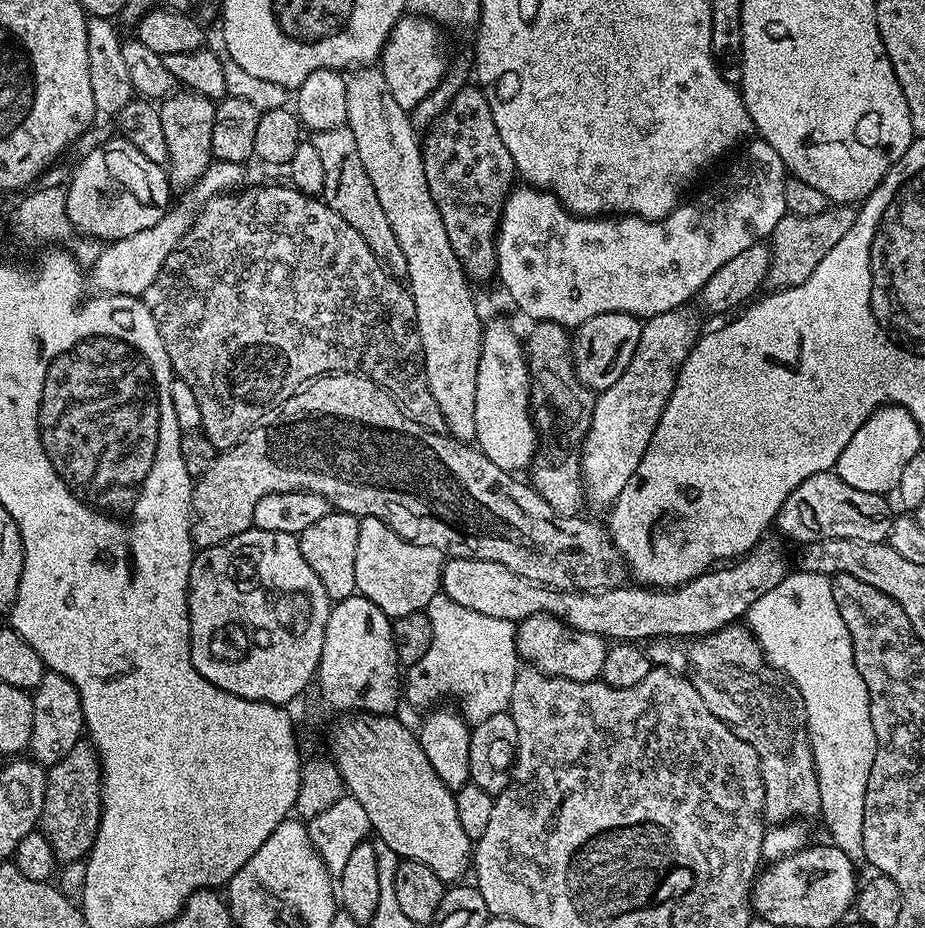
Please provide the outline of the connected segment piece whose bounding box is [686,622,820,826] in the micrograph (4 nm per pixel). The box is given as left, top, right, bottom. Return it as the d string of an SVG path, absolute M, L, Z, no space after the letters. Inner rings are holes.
M737 622L735 624L729 624L726 628L719 628L716 632L710 633L709 636L702 636L691 641L692 645L687 645L686 648L686 668L690 673L690 679L694 687L698 690L698 694L702 694L702 702L706 702L706 706L715 714L718 719L722 721L722 723L727 724L729 728L731 728L732 733L735 734L738 738L742 738L742 742L746 742L750 746L754 746L754 750L758 754L758 758L760 759L760 778L762 780L762 786L764 787L764 819L767 821L769 825L775 826L778 824L787 824L789 822L795 821L797 818L804 818L800 816L812 816L817 815L820 812L820 791L818 790L818 778L816 777L816 767L814 766L814 760L812 758L812 744L808 741L808 735L810 733L810 729L804 719L804 706L800 703L800 692L793 686L792 681L788 679L787 676L784 675L783 672L779 672L776 668L772 667L771 664L768 663L764 658L764 652L760 649L760 645L756 643L756 637L753 635L751 631L743 623Z

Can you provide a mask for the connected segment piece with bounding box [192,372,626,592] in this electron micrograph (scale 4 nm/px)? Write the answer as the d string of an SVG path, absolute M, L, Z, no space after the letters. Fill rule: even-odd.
M334 372L327 376L319 376L317 380L311 381L303 390L296 393L281 404L274 418L267 422L261 422L255 428L251 428L244 435L240 443L233 448L225 448L214 458L210 468L193 483L192 486L192 543L197 549L218 546L246 529L252 527L254 518L254 506L258 506L261 498L266 494L278 494L279 492L313 492L322 494L329 505L335 511L345 512L351 516L366 517L373 516L386 526L390 526L404 540L409 540L422 546L430 546L444 553L445 557L461 556L462 558L474 558L486 562L498 562L506 566L506 570L514 570L514 574L522 574L522 578L532 580L536 584L547 584L549 588L557 588L560 592L605 592L611 588L621 587L626 580L626 565L620 551L612 544L612 537L608 535L608 529L603 523L596 520L583 520L583 515L559 516L544 499L537 494L531 483L524 484L513 473L502 470L486 458L486 454L480 451L479 447L463 440L454 440L447 434L431 432L418 422L414 422L404 413L403 408L396 403L383 388L376 387L373 380L362 376L358 372Z

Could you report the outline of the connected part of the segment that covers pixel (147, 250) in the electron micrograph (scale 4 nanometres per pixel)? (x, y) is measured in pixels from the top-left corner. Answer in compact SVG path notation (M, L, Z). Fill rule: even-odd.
M213 159L212 165L202 174L202 178L193 188L183 197L184 204L169 207L168 211L150 230L138 230L138 234L130 234L130 238L113 240L105 243L100 252L100 257L90 268L90 284L96 287L95 291L109 296L135 296L143 297L144 291L158 278L158 270L170 258L170 254L179 246L184 235L192 228L196 221L196 213L204 207L210 198L223 196L224 193L233 190L240 190L245 187L244 181L245 165L235 164L234 162L222 162Z

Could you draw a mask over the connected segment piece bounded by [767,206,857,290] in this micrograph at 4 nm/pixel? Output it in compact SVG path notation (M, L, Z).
M829 206L824 212L813 216L785 214L778 226L774 226L770 237L772 261L768 267L767 283L779 290L806 282L806 278L814 274L818 262L822 262L822 258L826 258L826 254L834 250L838 238L842 238L842 234L846 234L846 230L854 226L856 214L857 209L852 206Z

